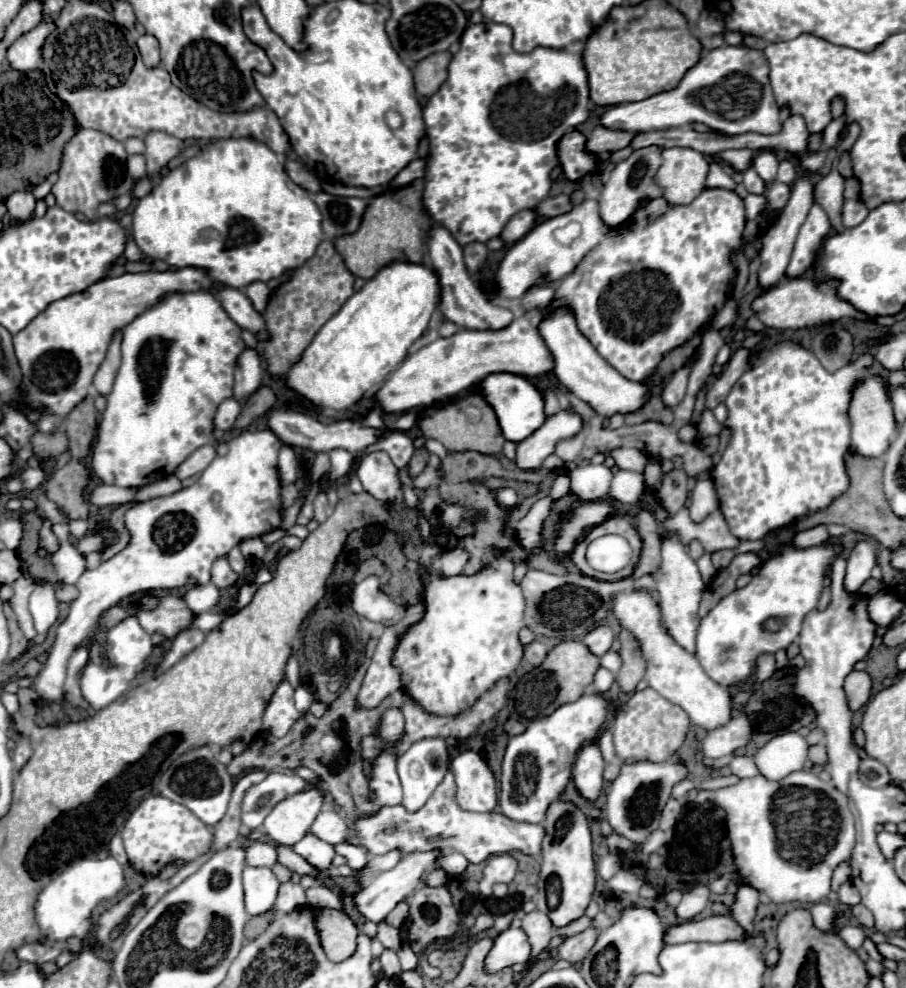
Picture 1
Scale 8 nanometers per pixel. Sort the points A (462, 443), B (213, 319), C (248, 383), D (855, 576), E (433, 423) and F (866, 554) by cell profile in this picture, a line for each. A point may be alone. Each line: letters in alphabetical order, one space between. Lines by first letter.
A E
B
C
D F

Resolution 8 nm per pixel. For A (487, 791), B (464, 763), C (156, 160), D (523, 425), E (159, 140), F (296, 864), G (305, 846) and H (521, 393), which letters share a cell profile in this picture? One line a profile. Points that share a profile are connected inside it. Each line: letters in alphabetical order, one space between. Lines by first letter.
A B
C E
D H
F
G

